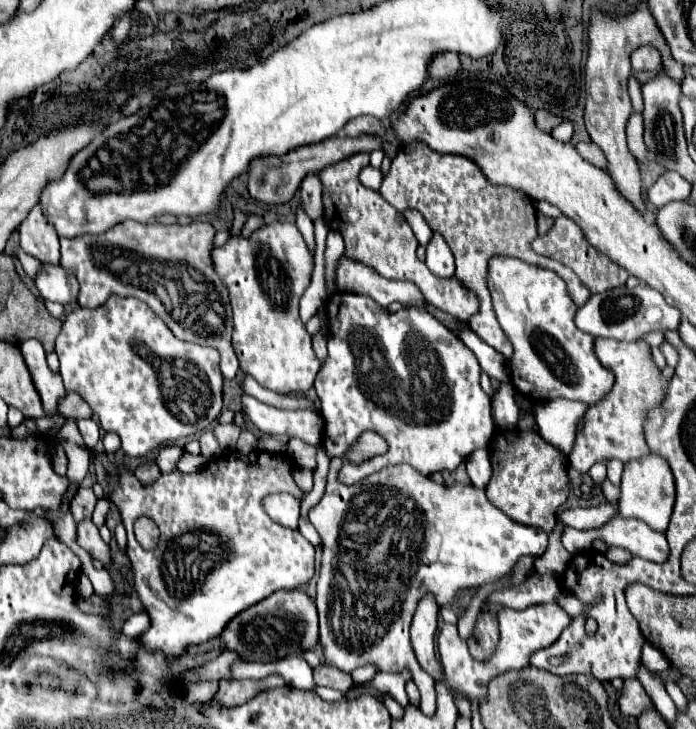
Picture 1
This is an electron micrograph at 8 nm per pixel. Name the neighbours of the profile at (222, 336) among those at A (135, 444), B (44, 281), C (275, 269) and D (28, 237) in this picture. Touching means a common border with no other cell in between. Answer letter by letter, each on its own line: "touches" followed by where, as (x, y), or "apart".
A: touches (165, 323)
B: touches (75, 277)
C: touches (230, 304)
D: touches (60, 249)

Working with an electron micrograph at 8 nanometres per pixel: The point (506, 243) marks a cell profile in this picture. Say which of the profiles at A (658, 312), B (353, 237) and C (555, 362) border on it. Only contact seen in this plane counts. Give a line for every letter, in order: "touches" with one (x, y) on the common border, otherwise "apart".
A: touches (586, 301)
B: touches (388, 203)
C: touches (539, 267)

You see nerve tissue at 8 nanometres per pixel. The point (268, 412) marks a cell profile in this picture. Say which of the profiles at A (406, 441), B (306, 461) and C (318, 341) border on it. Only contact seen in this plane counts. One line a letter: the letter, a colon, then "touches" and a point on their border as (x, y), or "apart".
A: touches (323, 424)
B: touches (302, 440)
C: apart

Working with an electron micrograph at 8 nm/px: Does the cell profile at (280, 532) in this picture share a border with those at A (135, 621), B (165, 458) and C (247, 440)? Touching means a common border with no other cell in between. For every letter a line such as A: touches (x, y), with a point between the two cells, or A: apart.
A: touches (148, 623)
B: touches (167, 470)
C: touches (247, 455)

